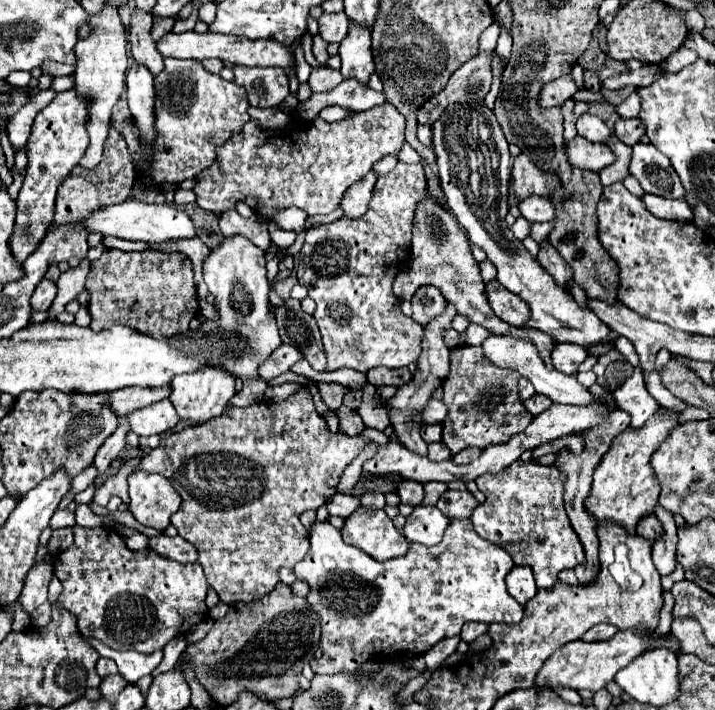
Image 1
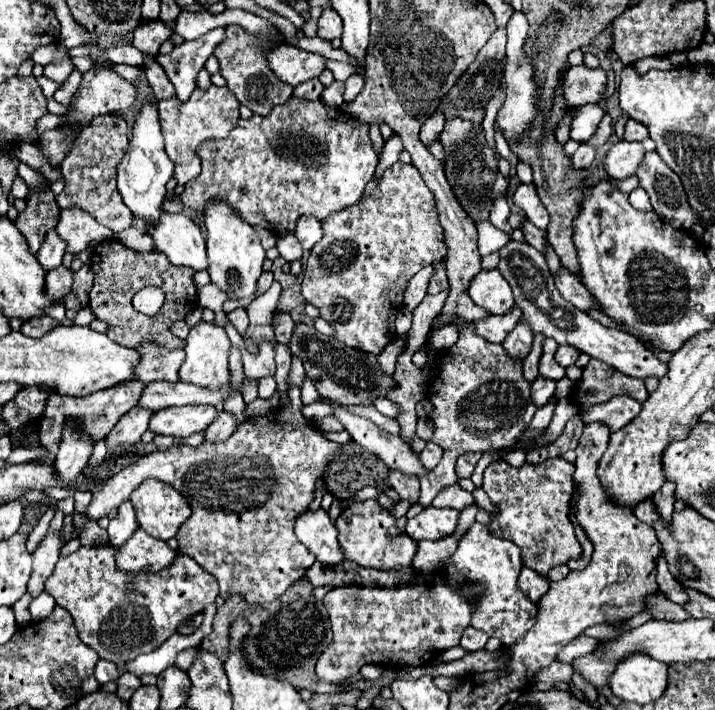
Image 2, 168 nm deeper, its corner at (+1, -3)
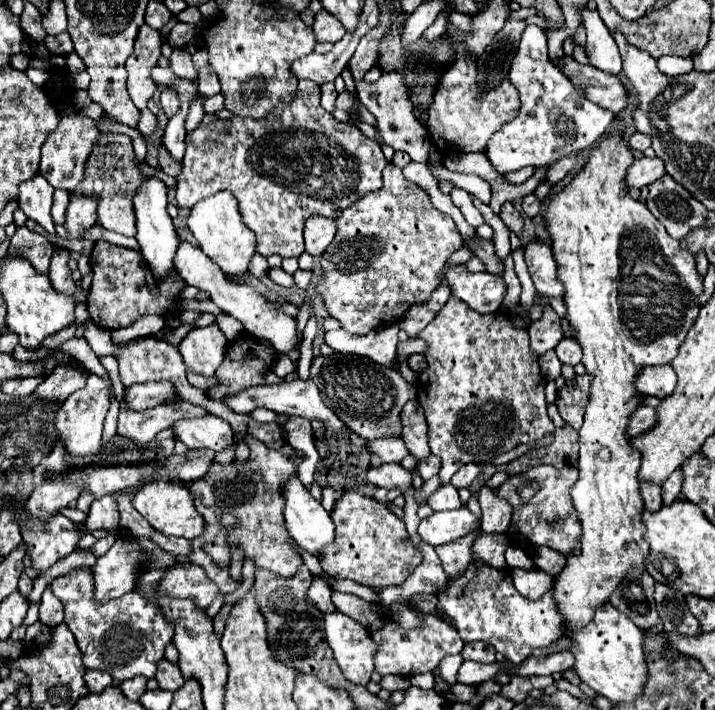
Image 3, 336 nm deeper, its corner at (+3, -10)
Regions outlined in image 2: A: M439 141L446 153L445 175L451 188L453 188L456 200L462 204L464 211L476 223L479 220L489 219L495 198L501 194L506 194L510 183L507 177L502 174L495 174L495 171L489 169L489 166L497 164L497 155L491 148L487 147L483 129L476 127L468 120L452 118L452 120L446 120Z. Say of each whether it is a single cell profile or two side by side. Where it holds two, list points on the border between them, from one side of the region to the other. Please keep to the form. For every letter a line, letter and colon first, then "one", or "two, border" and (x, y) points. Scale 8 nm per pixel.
A: one

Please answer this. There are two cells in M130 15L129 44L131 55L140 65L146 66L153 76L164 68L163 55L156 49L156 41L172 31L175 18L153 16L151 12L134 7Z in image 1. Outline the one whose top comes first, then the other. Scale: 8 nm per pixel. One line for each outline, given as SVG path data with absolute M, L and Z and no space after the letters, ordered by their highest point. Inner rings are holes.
M138 6L134 7L130 15L129 44L131 55L140 65L146 66L153 76L158 75L164 68L163 55L156 49L156 43L151 36L153 15L143 11Z
M153 16L153 26L151 26L151 36L154 42L161 40L161 37L172 31L175 18L162 18Z

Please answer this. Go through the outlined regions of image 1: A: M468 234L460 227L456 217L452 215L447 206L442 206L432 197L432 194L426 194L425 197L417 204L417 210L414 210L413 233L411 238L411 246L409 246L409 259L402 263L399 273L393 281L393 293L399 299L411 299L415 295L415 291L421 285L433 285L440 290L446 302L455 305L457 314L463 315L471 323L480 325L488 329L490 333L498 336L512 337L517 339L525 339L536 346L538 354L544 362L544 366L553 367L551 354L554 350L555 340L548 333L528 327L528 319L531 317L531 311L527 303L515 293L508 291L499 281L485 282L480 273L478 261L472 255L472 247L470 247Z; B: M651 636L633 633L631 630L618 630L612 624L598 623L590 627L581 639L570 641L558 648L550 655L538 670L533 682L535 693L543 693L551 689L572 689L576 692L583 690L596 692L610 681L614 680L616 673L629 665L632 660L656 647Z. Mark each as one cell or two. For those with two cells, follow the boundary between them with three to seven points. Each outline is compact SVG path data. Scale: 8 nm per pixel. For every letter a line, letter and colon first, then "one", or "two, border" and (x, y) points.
A: two, border (486, 282), (484, 290), (491, 310), (507, 324), (519, 327), (527, 326)
B: two, border (618, 632), (605, 640), (589, 641), (581, 639)

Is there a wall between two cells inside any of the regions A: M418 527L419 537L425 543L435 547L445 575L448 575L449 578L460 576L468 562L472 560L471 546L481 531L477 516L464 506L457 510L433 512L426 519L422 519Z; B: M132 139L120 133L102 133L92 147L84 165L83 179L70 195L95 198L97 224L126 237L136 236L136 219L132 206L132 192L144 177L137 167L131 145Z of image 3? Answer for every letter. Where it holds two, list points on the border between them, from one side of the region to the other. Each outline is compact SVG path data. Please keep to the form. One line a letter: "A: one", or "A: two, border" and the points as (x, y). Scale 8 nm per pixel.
A: two, border (478, 527), (475, 527), (466, 535), (435, 547)
B: one

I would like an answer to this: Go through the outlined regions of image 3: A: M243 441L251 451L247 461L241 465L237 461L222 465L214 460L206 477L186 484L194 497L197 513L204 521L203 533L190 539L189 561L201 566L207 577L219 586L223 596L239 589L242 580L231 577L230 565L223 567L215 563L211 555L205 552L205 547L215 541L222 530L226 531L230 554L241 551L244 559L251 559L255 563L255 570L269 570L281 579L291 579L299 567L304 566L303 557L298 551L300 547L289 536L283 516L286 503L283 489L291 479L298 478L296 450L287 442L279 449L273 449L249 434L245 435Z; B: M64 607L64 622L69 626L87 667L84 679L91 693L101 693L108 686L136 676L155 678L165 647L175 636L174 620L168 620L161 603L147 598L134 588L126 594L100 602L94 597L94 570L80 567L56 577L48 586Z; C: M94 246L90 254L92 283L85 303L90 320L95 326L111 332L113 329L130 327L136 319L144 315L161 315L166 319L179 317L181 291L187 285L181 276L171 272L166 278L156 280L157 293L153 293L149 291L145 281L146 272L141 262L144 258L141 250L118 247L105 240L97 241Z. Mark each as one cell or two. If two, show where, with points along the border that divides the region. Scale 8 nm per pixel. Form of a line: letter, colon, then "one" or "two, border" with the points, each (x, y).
A: one
B: two, border (87, 670), (89, 668), (106, 670), (115, 683)
C: one

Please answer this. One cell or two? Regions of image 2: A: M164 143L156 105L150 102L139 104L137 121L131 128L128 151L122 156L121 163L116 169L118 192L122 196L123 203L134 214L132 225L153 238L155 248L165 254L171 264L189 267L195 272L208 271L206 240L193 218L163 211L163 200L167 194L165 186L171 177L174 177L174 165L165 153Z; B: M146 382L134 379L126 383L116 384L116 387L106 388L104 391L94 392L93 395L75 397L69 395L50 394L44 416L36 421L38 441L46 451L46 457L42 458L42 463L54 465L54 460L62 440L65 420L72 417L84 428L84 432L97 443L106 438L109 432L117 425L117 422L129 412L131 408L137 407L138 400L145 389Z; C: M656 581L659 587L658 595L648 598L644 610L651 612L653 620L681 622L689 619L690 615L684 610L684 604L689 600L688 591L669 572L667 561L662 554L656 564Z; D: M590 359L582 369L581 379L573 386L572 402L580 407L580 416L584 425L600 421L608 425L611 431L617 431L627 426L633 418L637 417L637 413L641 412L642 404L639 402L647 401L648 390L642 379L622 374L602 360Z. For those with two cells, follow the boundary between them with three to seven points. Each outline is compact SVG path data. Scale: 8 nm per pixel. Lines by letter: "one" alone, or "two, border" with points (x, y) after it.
A: two, border (164, 212), (157, 222), (151, 226), (148, 226), (137, 215), (134, 216)
B: one
C: two, border (658, 593), (660, 592), (674, 603), (679, 603), (683, 606)
D: two, border (638, 402), (628, 395), (614, 395), (607, 401), (589, 405), (580, 411)

